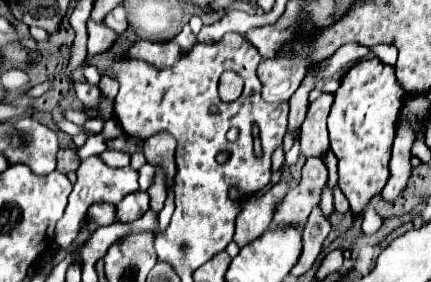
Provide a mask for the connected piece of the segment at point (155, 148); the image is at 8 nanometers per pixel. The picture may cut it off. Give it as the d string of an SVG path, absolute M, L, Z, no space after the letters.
M155 133L145 141L143 153L149 163L165 167L167 189L169 189L175 176L175 161L173 161L175 137L171 137L169 133Z

